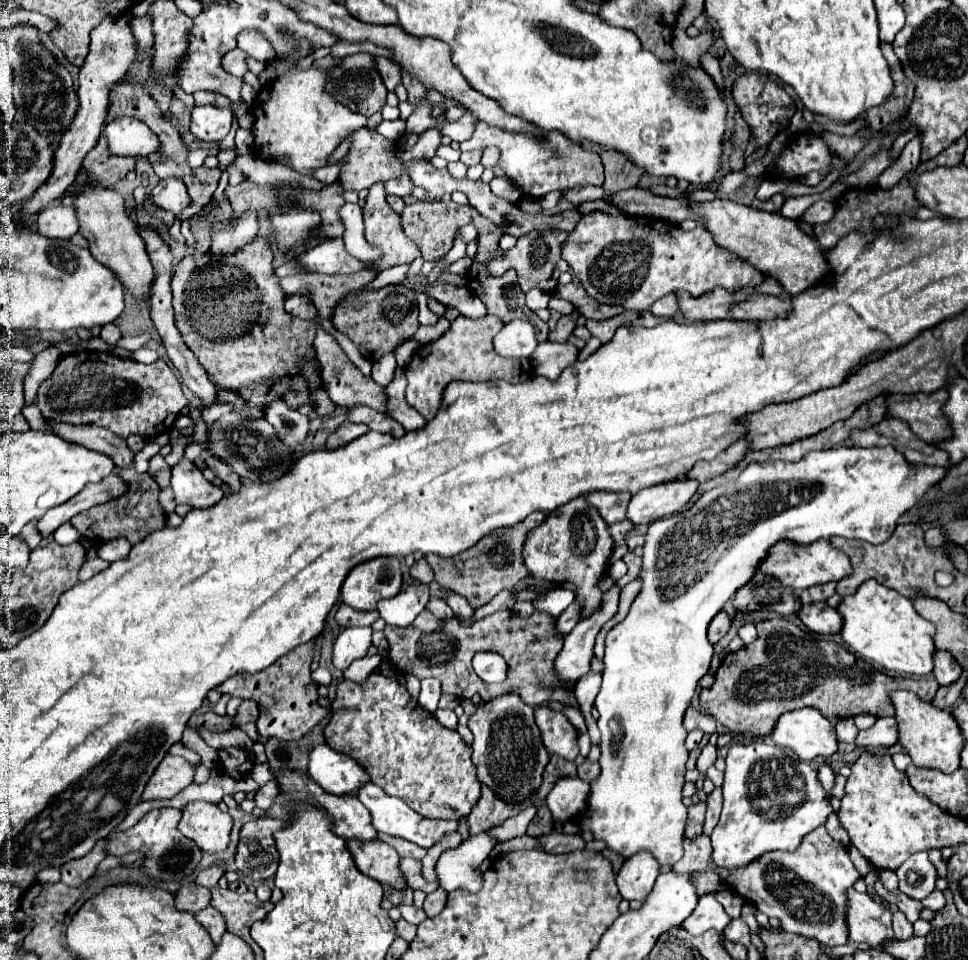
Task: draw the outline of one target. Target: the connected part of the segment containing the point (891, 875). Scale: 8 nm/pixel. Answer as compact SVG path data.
M878 870L878 874L880 874L880 880L882 880L886 890L898 892L898 878L896 878L894 870Z

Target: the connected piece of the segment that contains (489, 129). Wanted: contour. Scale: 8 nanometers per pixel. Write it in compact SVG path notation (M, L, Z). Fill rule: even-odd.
M478 122L476 132L470 140L460 142L460 150L476 150L476 148L486 148L486 146L498 146L502 156L500 156L500 168L506 172L506 176L524 190L524 194L532 196L532 198L540 198L552 190L566 190L566 188L574 188L574 186L584 186L584 184L604 184L604 166L602 160L596 152L588 152L580 146L572 146L568 142L568 138L564 138L564 134L556 134L556 132L544 132L540 138L528 136L528 134L510 134L506 130L498 130L494 126L488 126L484 122Z

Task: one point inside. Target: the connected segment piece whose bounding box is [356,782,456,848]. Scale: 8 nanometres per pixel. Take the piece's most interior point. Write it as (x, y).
(389, 814)

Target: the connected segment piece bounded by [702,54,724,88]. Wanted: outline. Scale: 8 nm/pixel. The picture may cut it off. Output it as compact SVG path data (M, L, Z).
M704 54L702 56L702 68L704 68L704 72L710 74L710 78L716 82L718 88L724 88L724 76L722 76L722 70L720 70L720 64L718 64L716 56Z

